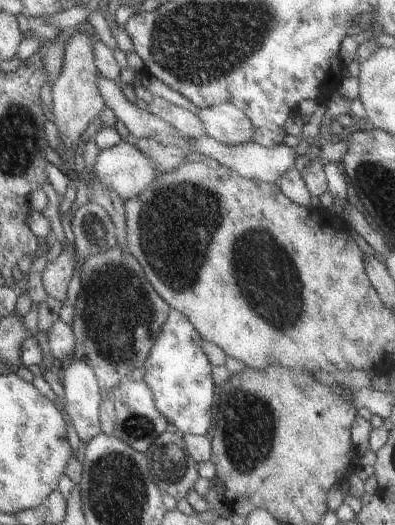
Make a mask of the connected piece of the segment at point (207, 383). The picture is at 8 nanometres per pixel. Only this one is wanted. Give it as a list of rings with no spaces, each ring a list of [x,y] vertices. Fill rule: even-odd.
[[[170,310],[143,363],[142,380],[151,389],[155,408],[181,434],[204,435],[210,426],[214,384],[210,379],[211,364],[199,348],[201,340],[184,316]]]

